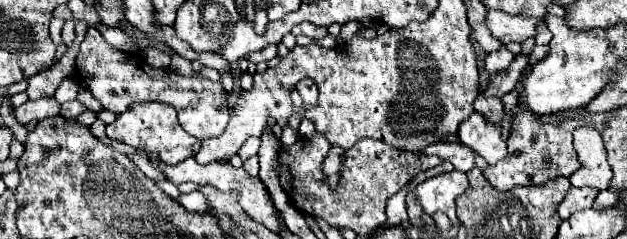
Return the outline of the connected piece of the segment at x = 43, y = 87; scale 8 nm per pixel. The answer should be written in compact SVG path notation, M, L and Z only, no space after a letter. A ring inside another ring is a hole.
M73 20L73 22L75 22L75 40L71 42L69 50L65 52L65 56L61 58L59 64L55 64L53 68L47 68L27 80L27 96L29 98L35 100L35 98L43 98L43 96L53 96L55 88L61 84L61 80L73 72L75 58L79 54L79 44L83 42L85 30L89 28L83 20Z

